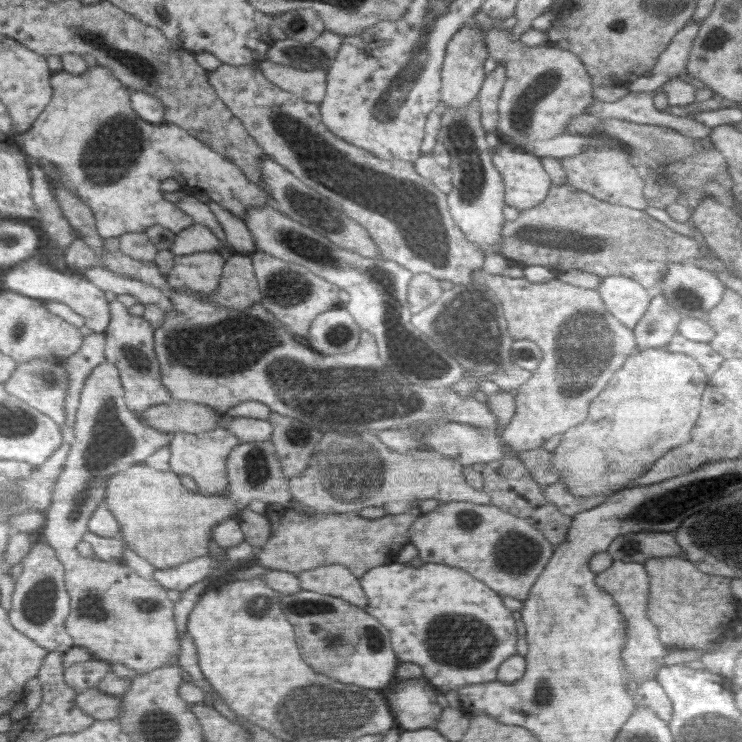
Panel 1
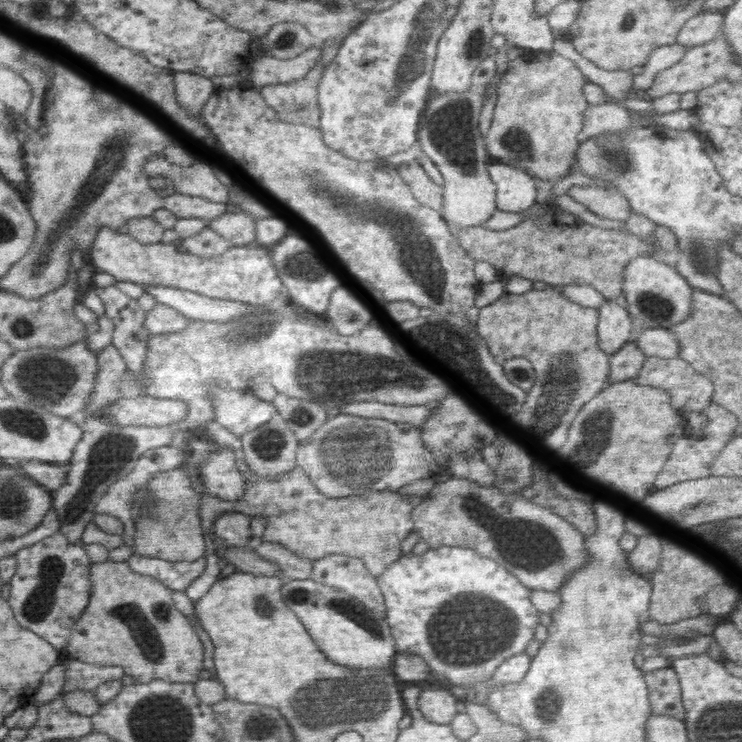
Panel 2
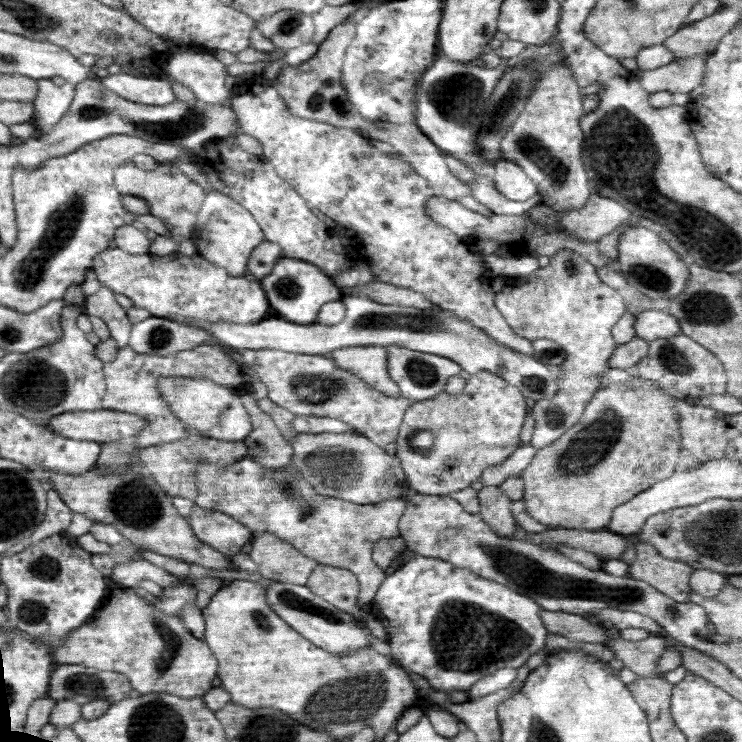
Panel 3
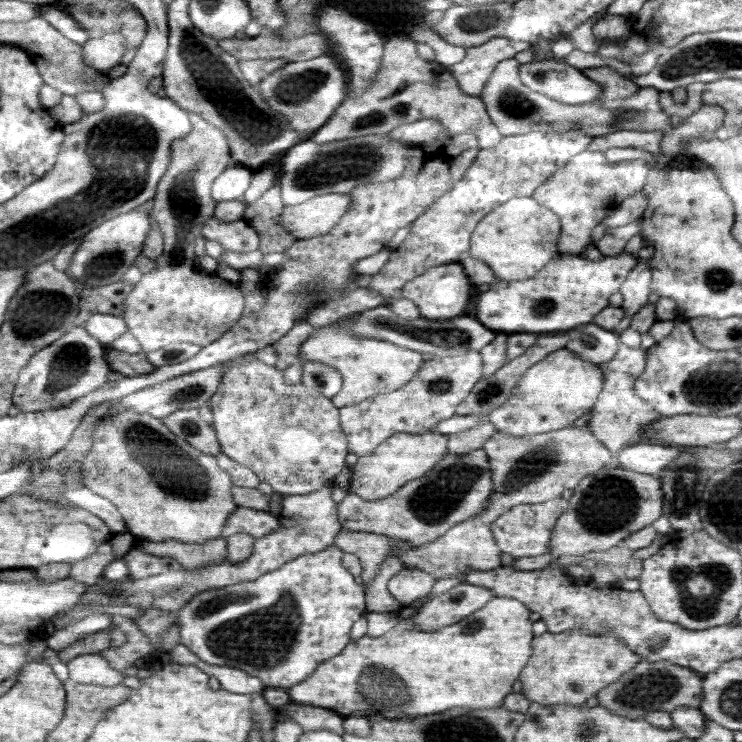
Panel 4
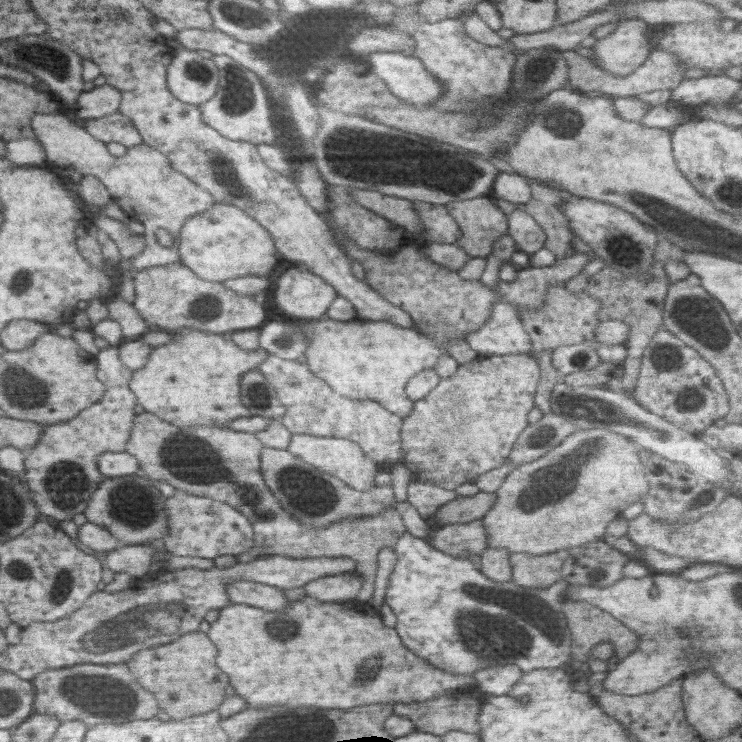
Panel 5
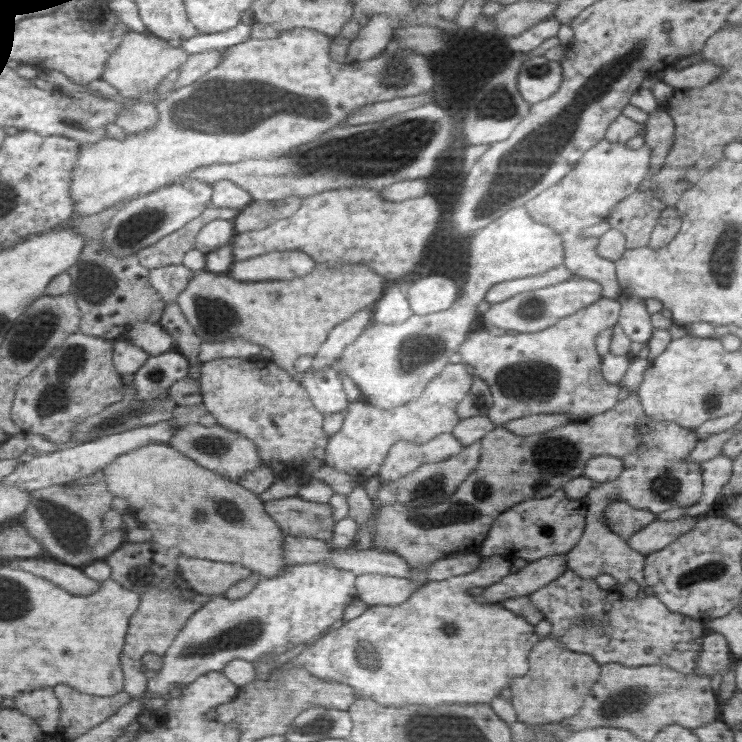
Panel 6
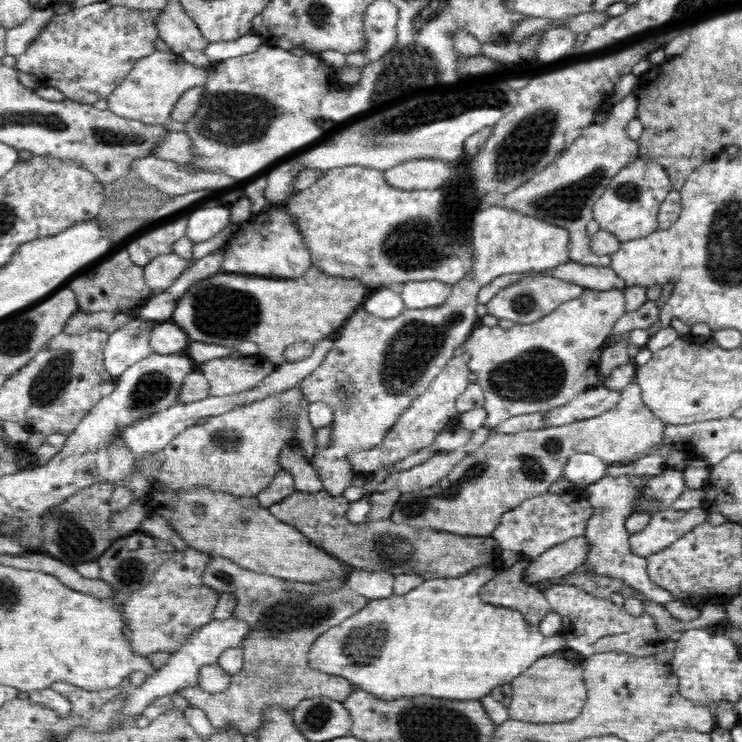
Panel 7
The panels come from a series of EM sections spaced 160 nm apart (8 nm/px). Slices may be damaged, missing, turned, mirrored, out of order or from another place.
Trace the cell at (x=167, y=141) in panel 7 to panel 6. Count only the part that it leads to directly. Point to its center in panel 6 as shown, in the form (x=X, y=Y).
(x=135, y=118)

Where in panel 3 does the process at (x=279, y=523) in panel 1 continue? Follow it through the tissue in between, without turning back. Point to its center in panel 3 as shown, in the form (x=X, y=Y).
(x=337, y=533)

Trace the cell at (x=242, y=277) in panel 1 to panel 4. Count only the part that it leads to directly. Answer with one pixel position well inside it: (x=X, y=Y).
(x=567, y=293)

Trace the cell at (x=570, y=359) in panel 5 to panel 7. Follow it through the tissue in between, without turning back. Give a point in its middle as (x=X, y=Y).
(x=95, y=453)

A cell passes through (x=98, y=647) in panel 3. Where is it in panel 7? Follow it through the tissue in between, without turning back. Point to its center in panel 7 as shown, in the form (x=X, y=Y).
(x=551, y=690)

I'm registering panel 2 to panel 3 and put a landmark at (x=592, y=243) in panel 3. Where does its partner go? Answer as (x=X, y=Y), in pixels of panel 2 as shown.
(x=581, y=257)

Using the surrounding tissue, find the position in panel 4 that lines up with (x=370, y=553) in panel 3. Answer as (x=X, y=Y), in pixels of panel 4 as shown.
(x=371, y=553)

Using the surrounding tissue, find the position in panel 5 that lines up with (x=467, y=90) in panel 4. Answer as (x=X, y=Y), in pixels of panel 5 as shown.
(x=274, y=90)

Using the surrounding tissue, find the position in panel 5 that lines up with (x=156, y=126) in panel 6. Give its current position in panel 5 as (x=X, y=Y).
(x=585, y=126)

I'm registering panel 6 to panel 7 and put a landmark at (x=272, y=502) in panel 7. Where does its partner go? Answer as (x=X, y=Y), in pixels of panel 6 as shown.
(x=275, y=509)

